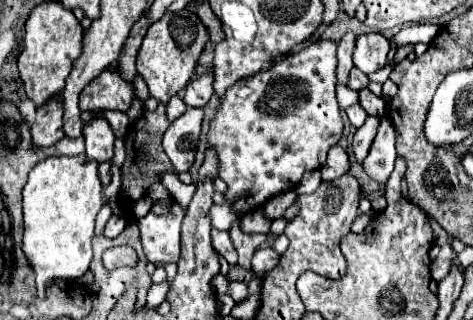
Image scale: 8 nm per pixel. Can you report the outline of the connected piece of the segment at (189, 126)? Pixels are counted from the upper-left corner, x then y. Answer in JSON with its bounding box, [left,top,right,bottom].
[164,107,204,174]

